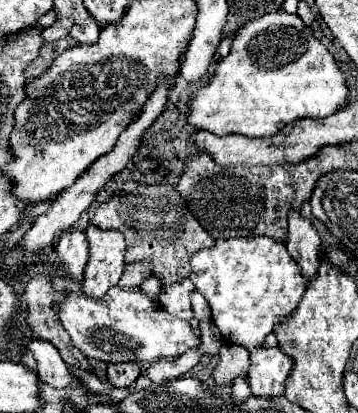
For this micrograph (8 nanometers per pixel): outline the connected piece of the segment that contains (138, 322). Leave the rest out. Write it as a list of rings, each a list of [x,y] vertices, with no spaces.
[[[111,288],[100,299],[83,294],[65,294],[57,304],[57,316],[73,344],[87,356],[99,362],[155,362],[181,356],[187,348],[199,344],[189,322],[165,312],[157,302],[149,300],[139,288]]]

